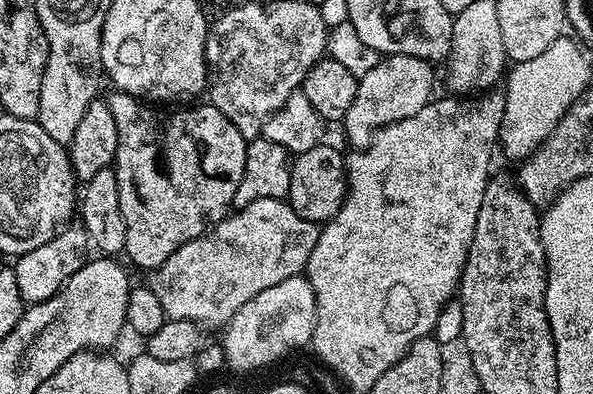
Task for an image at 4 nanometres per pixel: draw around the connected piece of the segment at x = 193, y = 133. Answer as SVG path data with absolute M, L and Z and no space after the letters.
M114 89L112 93L113 95L108 95L107 101L111 108L111 116L115 119L115 132L119 132L115 169L117 171L117 183L119 184L119 208L123 212L123 224L125 225L124 253L126 255L129 254L130 260L135 265L142 266L145 272L152 272L157 267L163 265L169 254L175 252L181 245L195 240L230 213L233 206L235 188L239 188L239 180L243 176L247 140L239 132L239 128L235 128L235 124L231 124L231 120L227 120L227 116L223 116L223 112L216 110L212 104L197 106L194 110L177 110L174 114L165 114L160 118L149 107L152 105L146 104L142 99L132 98L130 94L124 94L119 89Z

